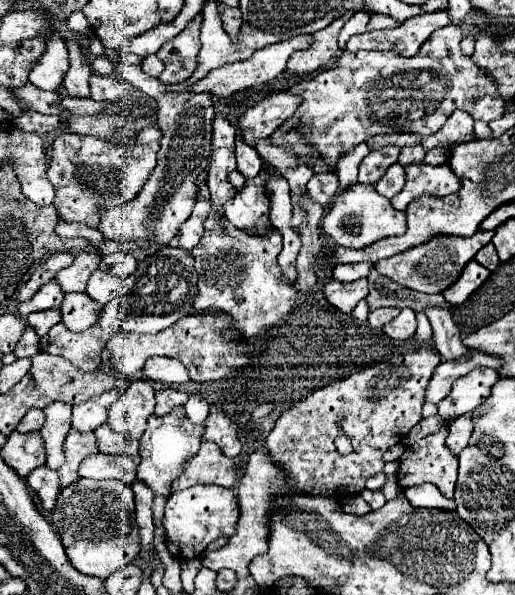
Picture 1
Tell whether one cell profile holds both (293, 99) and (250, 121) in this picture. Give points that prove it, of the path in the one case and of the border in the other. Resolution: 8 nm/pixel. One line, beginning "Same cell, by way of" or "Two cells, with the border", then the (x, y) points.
Same cell, by way of (260, 106)

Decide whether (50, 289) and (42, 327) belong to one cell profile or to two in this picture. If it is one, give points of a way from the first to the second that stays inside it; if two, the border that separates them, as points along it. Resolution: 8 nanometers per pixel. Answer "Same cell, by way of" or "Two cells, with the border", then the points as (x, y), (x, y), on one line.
Two cells, with the border (25, 318), (29, 314), (31, 314), (31, 312), (40, 312), (43, 310), (50, 310), (55, 308), (60, 309)

